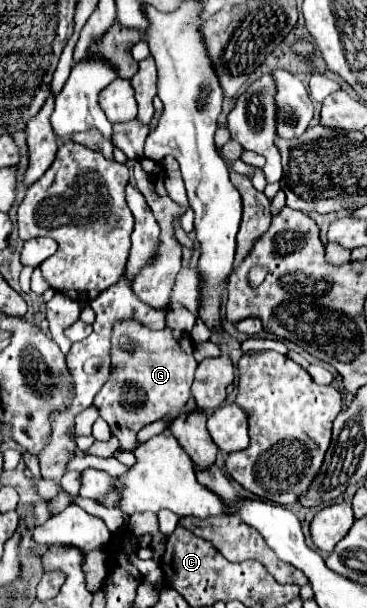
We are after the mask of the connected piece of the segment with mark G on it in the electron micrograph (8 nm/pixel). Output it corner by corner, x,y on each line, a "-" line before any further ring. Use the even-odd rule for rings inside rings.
118,321
112,330
111,343
112,375
96,395
94,405
100,409
102,419
110,425
112,433
120,439
120,449
132,451
136,449
136,433
144,425
162,419
168,413
174,419
184,411
198,363
192,355
192,337
174,329
150,331
136,321
-
120,337
130,337
135,341
132,353
120,349
-
132,389
140,395
140,401
136,403
124,399

